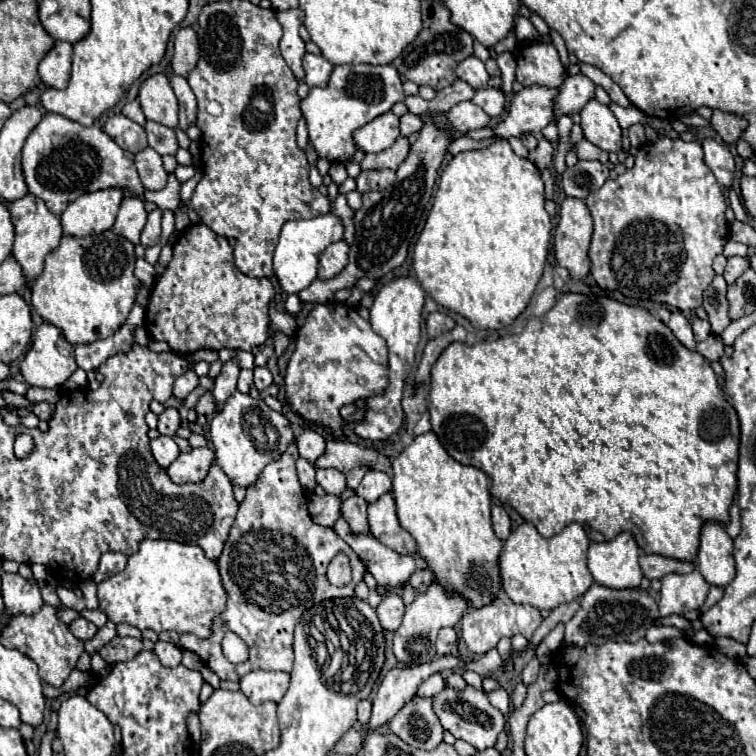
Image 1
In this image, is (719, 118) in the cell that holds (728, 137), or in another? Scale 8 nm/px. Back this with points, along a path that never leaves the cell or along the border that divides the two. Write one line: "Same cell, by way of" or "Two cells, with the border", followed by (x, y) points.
Same cell, by way of (722, 129)

